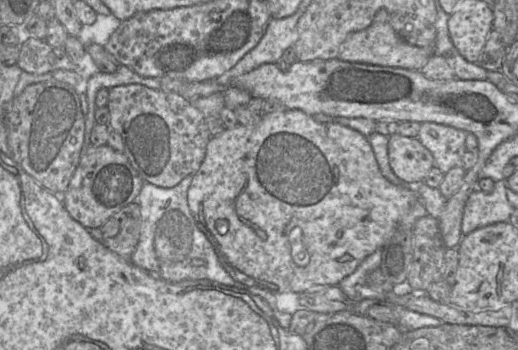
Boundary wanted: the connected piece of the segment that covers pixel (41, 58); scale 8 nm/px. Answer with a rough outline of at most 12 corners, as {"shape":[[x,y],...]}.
{"shape":[[30,37],[19,48],[17,65],[42,75],[77,69],[64,48]]}

